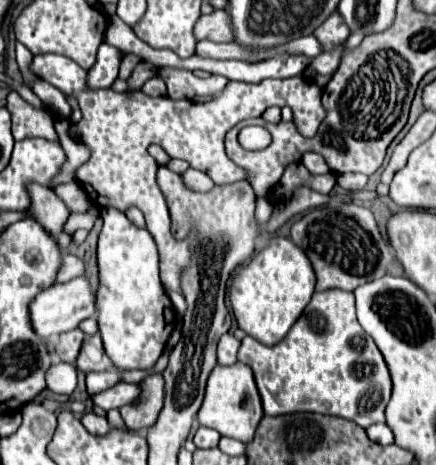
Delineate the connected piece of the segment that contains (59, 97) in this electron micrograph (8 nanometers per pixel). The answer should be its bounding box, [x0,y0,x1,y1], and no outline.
[30,78,72,118]

